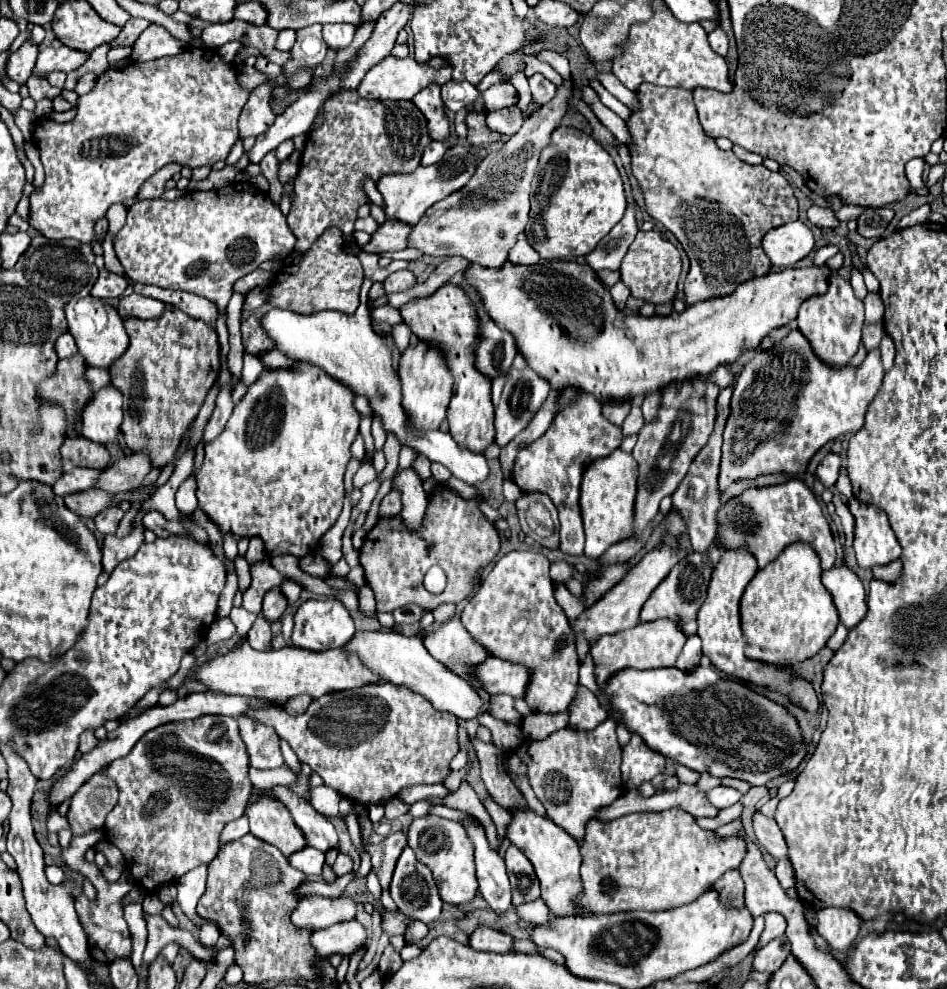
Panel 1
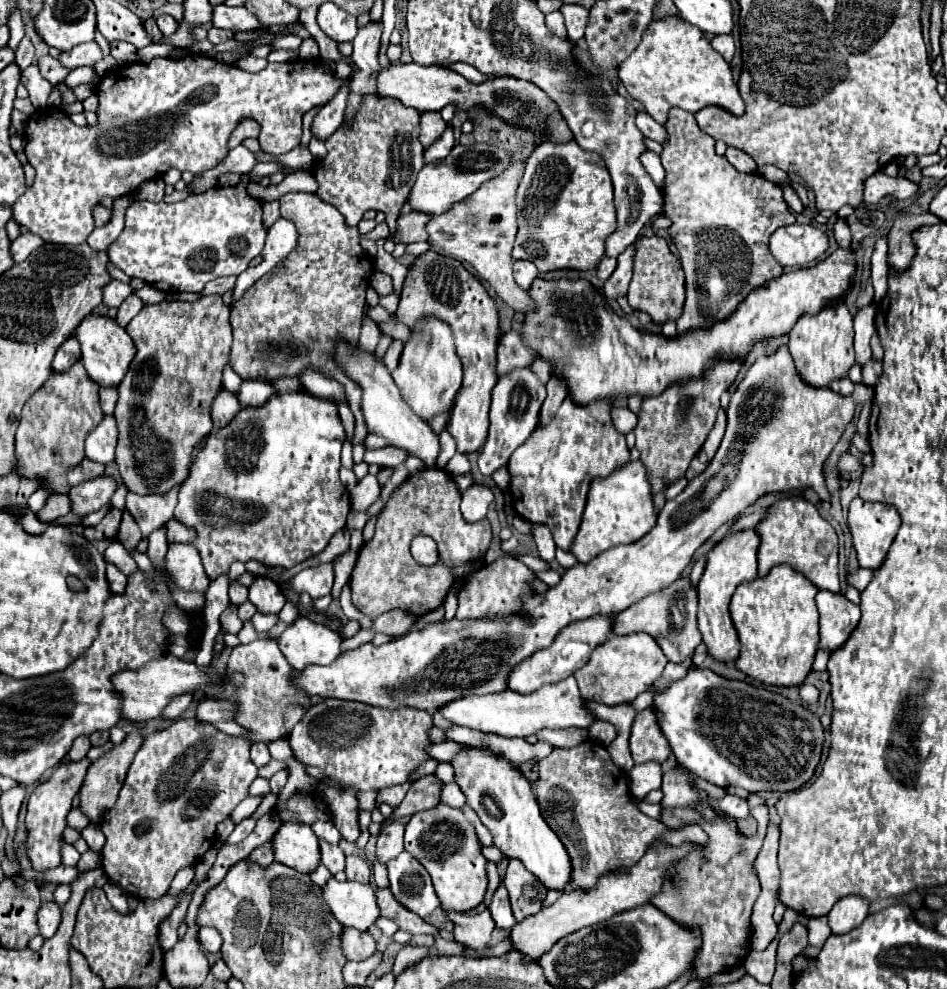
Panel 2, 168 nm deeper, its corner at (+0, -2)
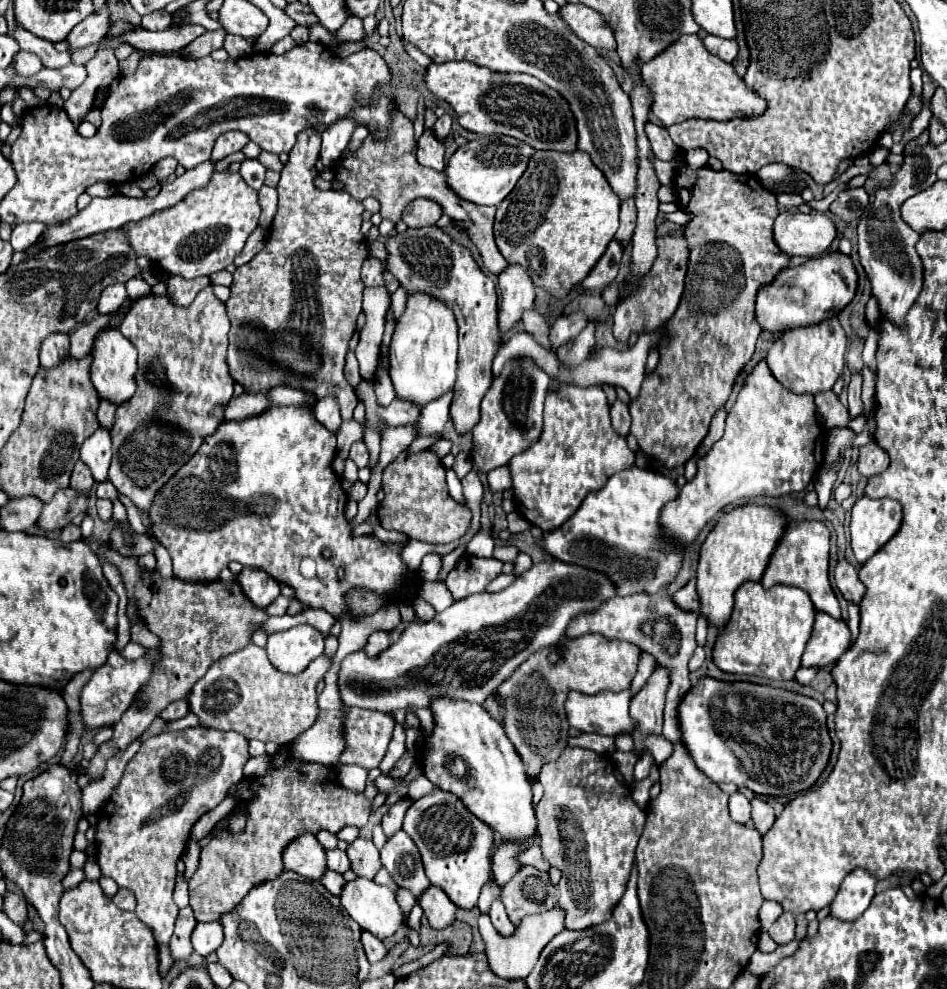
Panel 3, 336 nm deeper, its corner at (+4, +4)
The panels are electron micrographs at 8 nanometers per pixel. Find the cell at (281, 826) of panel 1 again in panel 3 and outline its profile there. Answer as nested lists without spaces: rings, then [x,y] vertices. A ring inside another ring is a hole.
[[[300,835],[294,839],[294,843],[286,845],[286,851],[282,851],[284,869],[290,869],[306,879],[320,879],[320,875],[326,869],[326,855],[324,847],[316,841],[316,835]]]

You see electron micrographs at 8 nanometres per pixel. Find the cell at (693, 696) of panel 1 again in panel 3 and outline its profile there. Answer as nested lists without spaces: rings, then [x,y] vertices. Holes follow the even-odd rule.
[[[702,675],[698,687],[678,703],[678,725],[686,751],[706,777],[748,787],[756,795],[778,797],[808,789],[832,751],[826,713],[816,699],[748,681],[728,683]]]

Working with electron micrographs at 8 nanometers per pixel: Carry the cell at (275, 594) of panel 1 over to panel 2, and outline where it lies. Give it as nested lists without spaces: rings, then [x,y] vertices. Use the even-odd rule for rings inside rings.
[[[270,579],[252,581],[252,585],[248,587],[248,599],[256,605],[260,613],[280,613],[286,603],[278,585]]]

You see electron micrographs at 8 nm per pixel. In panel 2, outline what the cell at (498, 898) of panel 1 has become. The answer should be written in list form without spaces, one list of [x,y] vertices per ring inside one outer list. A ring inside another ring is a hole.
[[[500,885],[494,893],[492,903],[490,903],[490,913],[492,913],[492,919],[496,921],[498,929],[512,929],[516,925],[516,919],[512,915],[510,901],[506,897],[506,887],[504,885]]]

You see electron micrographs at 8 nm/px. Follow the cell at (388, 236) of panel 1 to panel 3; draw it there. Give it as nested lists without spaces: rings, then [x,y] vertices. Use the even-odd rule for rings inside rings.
[[[414,199],[408,207],[406,213],[402,213],[402,221],[412,227],[430,227],[434,225],[438,219],[442,217],[442,209],[438,207],[438,203],[430,201],[430,199]]]

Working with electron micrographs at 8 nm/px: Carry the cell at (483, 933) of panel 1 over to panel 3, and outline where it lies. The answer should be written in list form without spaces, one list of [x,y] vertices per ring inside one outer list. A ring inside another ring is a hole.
[[[430,885],[418,903],[422,905],[424,915],[428,917],[430,925],[434,929],[444,929],[456,921],[456,917],[454,917],[456,907],[454,907],[454,903],[450,903],[450,899],[446,897],[446,893],[440,887]]]

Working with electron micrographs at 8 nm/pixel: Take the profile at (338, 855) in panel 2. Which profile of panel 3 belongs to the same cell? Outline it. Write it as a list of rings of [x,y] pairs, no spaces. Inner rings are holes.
[[[340,849],[326,851],[326,859],[328,859],[328,869],[332,869],[336,873],[344,873],[350,869],[350,861],[348,861],[346,851],[340,851]]]

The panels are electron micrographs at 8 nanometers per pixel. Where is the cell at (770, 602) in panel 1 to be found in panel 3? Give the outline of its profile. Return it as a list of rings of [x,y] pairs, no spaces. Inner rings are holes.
[[[746,581],[734,593],[734,611],[714,645],[714,663],[726,673],[756,675],[772,681],[790,681],[800,667],[806,641],[814,625],[814,605],[806,591],[790,585],[764,589],[760,581]]]

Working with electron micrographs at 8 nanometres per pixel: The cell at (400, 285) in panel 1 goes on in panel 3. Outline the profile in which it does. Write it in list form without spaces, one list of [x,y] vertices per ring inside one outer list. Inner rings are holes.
[[[368,257],[362,265],[362,281],[366,287],[380,287],[384,285],[384,279],[382,279],[382,265],[378,259],[374,257]]]

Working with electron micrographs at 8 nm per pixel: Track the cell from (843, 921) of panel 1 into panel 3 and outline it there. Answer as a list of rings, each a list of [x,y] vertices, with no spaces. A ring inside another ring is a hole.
[[[854,869],[840,885],[832,905],[830,915],[842,921],[854,921],[866,911],[874,897],[876,877],[866,869]]]

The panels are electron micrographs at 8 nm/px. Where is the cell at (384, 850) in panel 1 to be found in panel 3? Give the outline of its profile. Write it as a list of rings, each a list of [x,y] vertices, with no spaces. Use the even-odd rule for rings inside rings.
[[[404,799],[404,801],[392,805],[392,809],[382,817],[382,831],[386,837],[390,837],[390,835],[398,833],[398,829],[402,829],[402,819],[404,819],[404,813],[410,807],[410,803],[412,803],[412,799]]]

